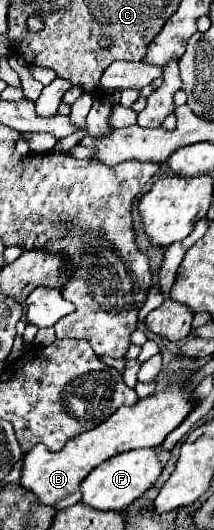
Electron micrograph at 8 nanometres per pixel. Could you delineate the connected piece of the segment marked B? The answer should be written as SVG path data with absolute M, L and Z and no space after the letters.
M187 373L183 377L177 377L173 383L169 383L163 391L149 395L145 399L139 399L133 407L125 405L119 407L111 419L101 423L101 427L95 427L93 431L85 431L69 443L61 451L49 451L45 445L35 445L33 451L25 455L23 465L23 477L21 485L37 495L37 499L45 505L53 505L57 509L71 507L81 501L79 485L81 481L103 461L133 449L143 447L157 447L165 441L165 437L177 429L185 417L195 409L195 393L193 389L187 389L187 383L191 381L193 373Z

